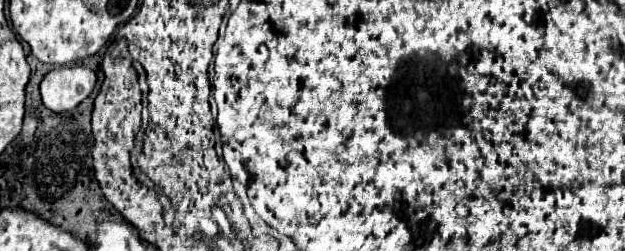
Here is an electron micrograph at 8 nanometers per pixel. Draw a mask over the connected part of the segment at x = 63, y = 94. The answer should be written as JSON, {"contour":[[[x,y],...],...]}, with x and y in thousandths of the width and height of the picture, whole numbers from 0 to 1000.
{"contour":[[[134,263],[80,279],[64,327],[64,375],[83,446],[109,446],[122,430],[154,335],[154,295]]]}

